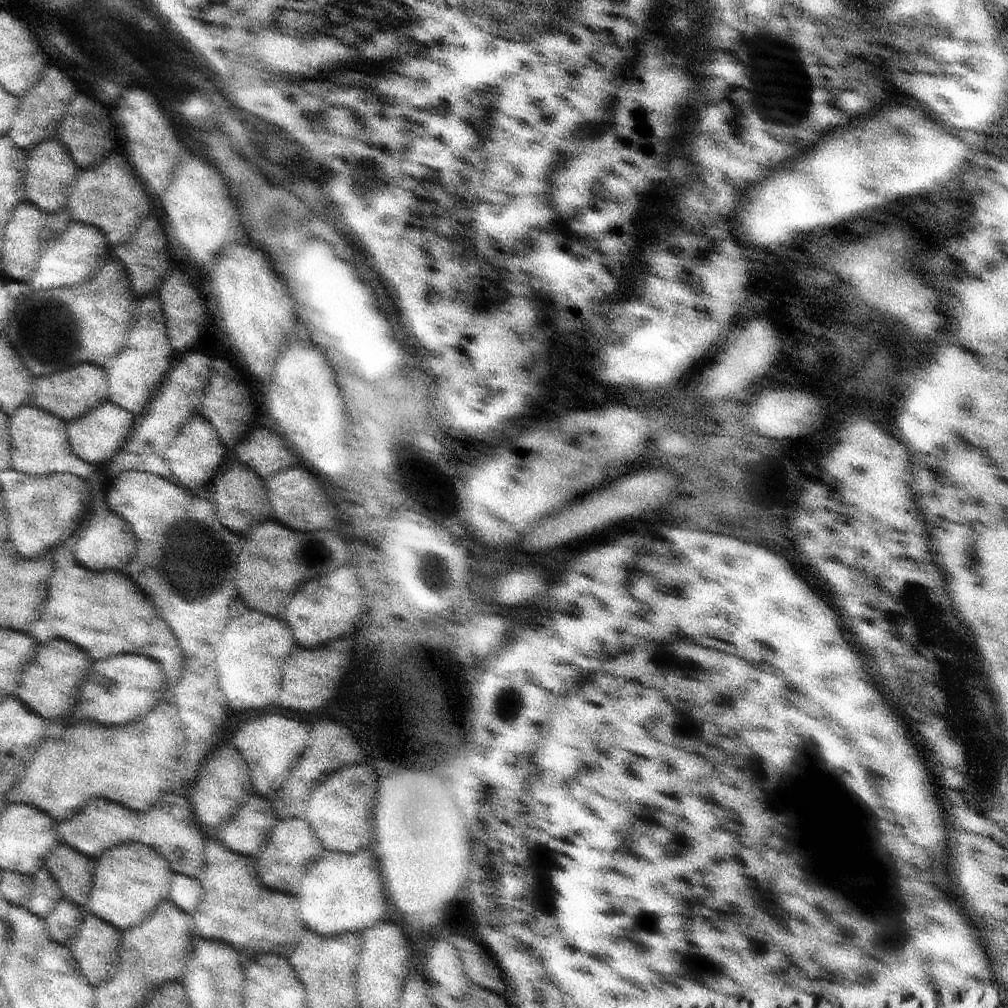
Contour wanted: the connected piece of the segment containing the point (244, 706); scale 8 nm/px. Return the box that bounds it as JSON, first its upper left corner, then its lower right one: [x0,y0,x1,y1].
[210,614,286,710]

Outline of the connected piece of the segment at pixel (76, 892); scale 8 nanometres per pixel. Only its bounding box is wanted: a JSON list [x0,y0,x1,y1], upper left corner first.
[45,843,95,909]

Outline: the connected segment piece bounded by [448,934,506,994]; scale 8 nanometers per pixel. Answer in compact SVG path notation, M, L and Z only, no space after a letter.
M452 934L448 938L448 942L452 942L452 946L460 952L460 959L463 962L463 966L466 966L466 976L478 984L480 988L486 988L490 992L496 992L496 994L504 994L504 988L506 988L506 980L502 976L502 970L490 962L486 956L486 950L468 940L468 938L462 938L462 936L456 936Z

